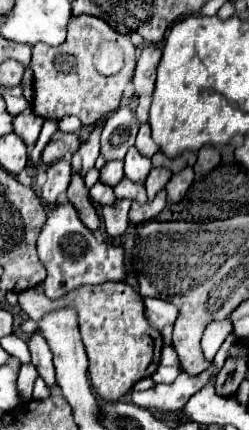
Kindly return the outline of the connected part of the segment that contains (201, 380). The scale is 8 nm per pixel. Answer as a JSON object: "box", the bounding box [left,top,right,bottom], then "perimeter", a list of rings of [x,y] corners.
{"box":[132,364,216,412],"perimeter":[[[210,364],[202,374],[196,374],[196,376],[192,376],[188,372],[180,372],[180,376],[172,384],[154,384],[152,388],[148,388],[144,392],[132,392],[132,402],[138,404],[140,408],[150,410],[150,412],[156,412],[156,410],[180,410],[188,402],[188,398],[192,394],[196,394],[200,388],[204,388],[210,382],[210,376],[214,372],[216,372],[214,364]]]}

